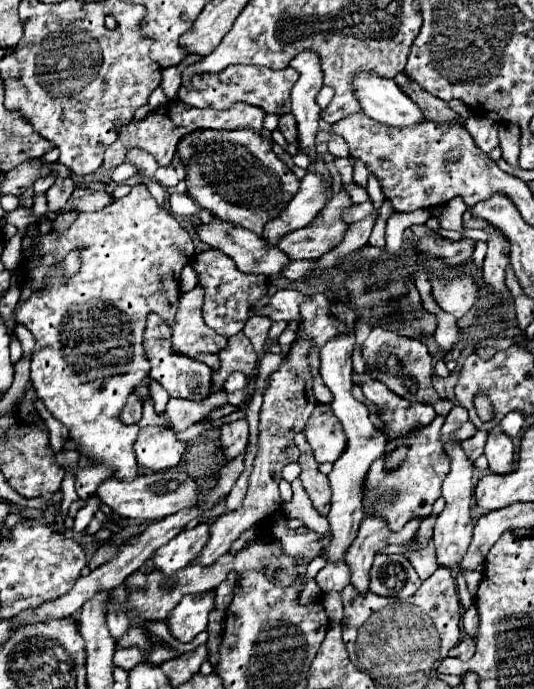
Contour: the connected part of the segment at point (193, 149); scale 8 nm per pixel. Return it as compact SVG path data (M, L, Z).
M195 130L179 142L179 154L181 152L189 152L185 158L187 194L219 220L247 228L257 236L263 236L265 222L277 218L299 190L299 178L273 154L271 142L253 130Z

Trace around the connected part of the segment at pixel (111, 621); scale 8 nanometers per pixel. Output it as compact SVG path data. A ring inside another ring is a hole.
M111 614L111 618L107 618L107 626L109 626L111 636L115 640L119 640L129 628L129 618L127 618L127 614Z

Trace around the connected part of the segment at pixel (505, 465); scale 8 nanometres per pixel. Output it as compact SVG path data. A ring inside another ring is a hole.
M499 424L493 430L489 430L487 442L485 442L485 456L489 460L489 470L493 474L503 474L513 470L515 446L511 438L501 430Z

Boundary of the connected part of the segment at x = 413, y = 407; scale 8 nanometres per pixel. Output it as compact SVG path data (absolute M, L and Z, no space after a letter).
M353 372L353 382L363 388L367 400L371 400L379 410L381 432L387 438L387 444L395 444L399 438L405 438L411 432L419 432L421 426L431 424L435 410L427 404L415 404L391 394L387 386L379 380L367 378L367 374L357 376Z

